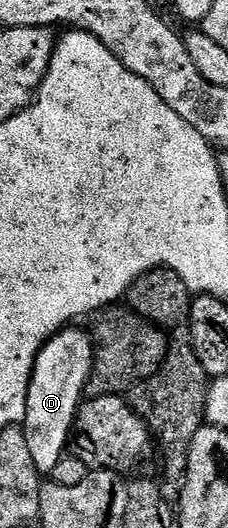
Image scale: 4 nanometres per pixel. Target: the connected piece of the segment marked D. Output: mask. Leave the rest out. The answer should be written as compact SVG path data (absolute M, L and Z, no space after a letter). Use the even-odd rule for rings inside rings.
M65 327L38 353L26 397L26 415L22 421L25 441L41 475L50 475L65 456L76 413L83 402L94 359L90 334L78 327Z

